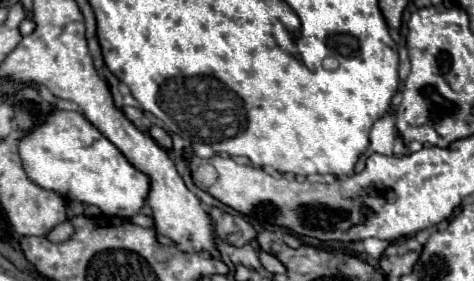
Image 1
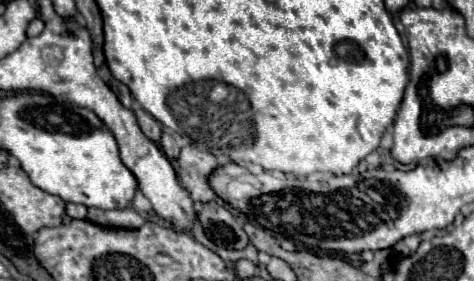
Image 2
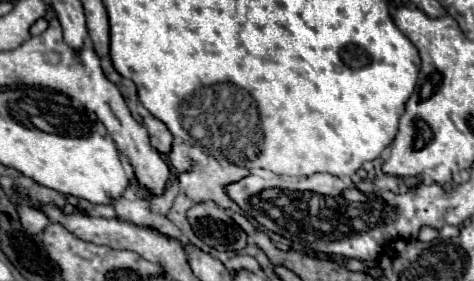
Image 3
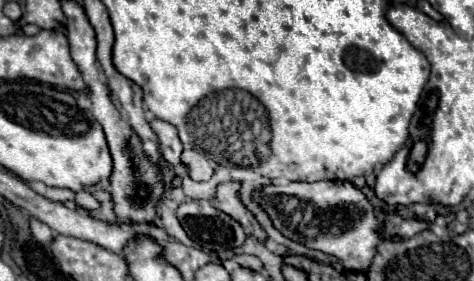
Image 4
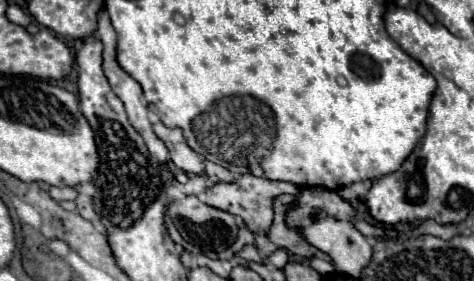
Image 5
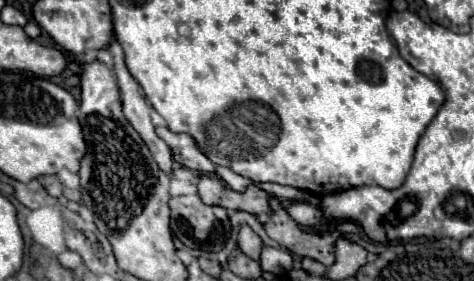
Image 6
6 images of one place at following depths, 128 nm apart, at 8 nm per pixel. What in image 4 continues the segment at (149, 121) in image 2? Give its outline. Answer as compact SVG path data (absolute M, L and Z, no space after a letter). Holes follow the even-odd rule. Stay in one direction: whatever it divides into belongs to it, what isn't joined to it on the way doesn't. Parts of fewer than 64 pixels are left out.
M158 118L152 120L150 126L160 140L160 150L162 150L162 156L166 158L166 162L172 166L184 166L180 160L180 154L184 148L182 148L182 142L178 138L178 130L172 124L158 120Z

